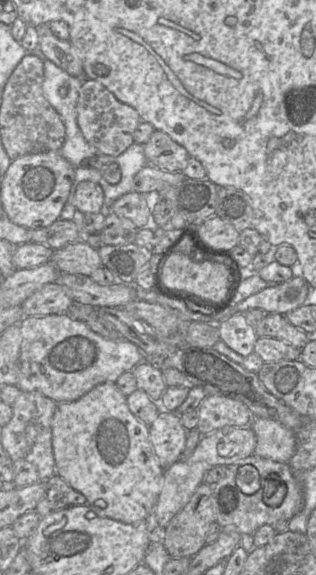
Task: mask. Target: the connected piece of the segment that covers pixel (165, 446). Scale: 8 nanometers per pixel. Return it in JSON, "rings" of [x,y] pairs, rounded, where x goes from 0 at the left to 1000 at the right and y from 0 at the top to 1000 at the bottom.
{"rings":[[[506,717],[472,741],[475,765],[516,816],[570,798],[585,781],[595,750],[551,717]]]}

